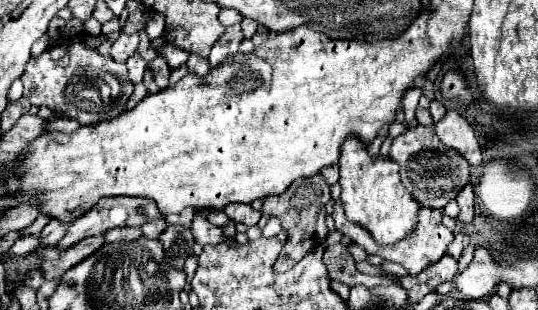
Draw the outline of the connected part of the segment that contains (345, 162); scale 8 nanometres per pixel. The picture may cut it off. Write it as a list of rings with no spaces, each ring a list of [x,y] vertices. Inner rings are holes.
[[[349,136],[341,146],[339,168],[341,202],[347,218],[367,228],[379,246],[399,242],[415,228],[419,204],[403,188],[399,180],[399,164],[395,164],[389,156],[371,156],[365,142],[361,142],[357,136]]]

